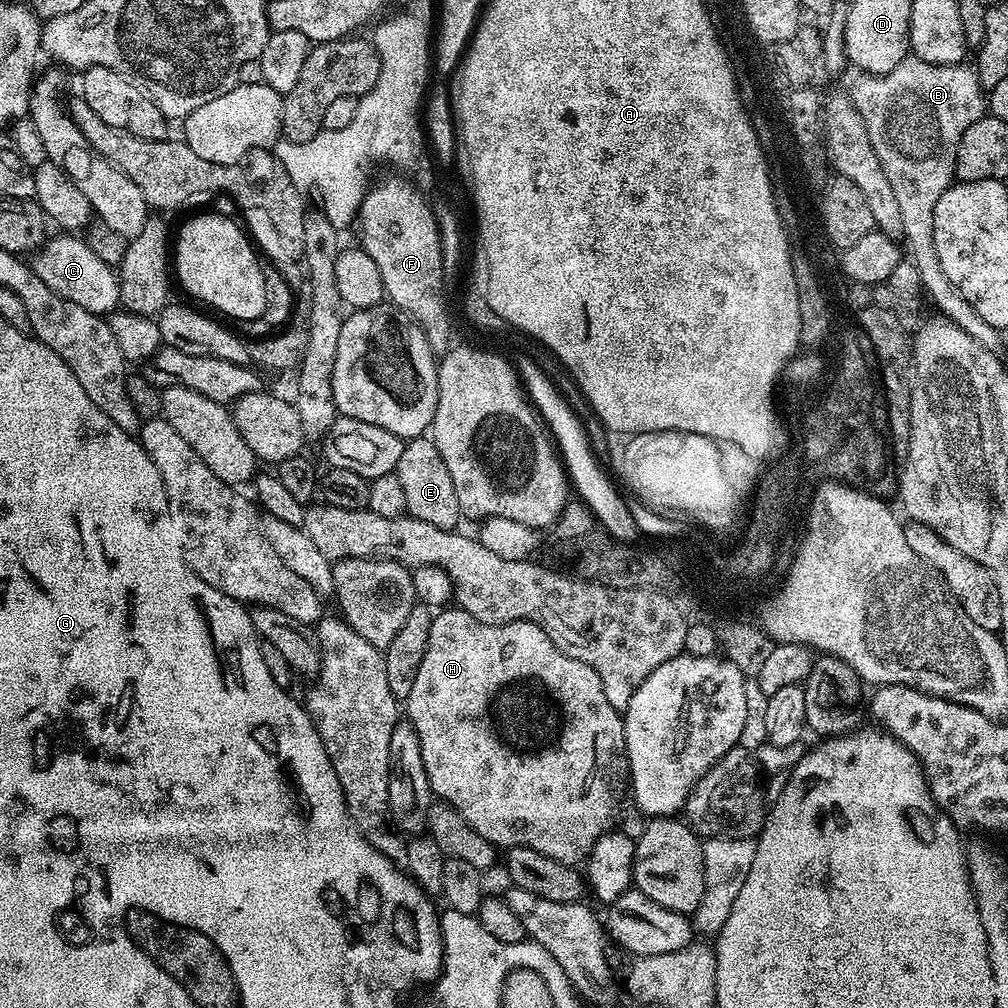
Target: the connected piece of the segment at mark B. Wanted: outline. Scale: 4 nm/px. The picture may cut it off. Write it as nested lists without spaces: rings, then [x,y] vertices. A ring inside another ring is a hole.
[[[909,55],[908,59],[903,60],[903,62],[901,62],[901,64],[899,64],[898,66],[894,66],[894,70],[890,70],[886,74],[882,74],[881,76],[870,76],[867,74],[861,75],[859,77],[861,80],[857,82],[856,89],[854,90],[851,89],[850,95],[852,98],[852,103],[855,104],[856,109],[858,110],[858,114],[862,114],[862,122],[866,122],[866,134],[870,138],[870,143],[872,143],[874,146],[874,154],[878,154],[878,162],[882,166],[882,170],[886,170],[886,178],[890,178],[890,186],[892,189],[894,189],[894,195],[896,195],[898,198],[898,207],[900,207],[902,210],[902,226],[904,227],[903,239],[905,241],[908,240],[908,250],[906,246],[906,252],[907,255],[910,257],[910,259],[912,259],[912,261],[914,262],[914,266],[918,266],[918,274],[921,275],[922,277],[923,291],[926,293],[926,296],[928,292],[929,298],[932,299],[934,303],[936,303],[937,308],[940,310],[939,315],[941,317],[952,320],[955,324],[958,325],[959,328],[961,328],[962,330],[966,330],[966,334],[970,334],[970,338],[974,338],[974,342],[978,342],[982,346],[986,346],[986,350],[999,353],[1001,351],[1000,349],[1000,336],[1002,336],[1001,329],[995,328],[994,326],[990,326],[990,322],[986,322],[985,320],[983,320],[983,318],[979,316],[978,310],[974,310],[974,306],[970,306],[970,302],[966,302],[966,298],[962,298],[962,294],[958,294],[958,290],[956,289],[956,287],[952,285],[952,283],[950,282],[950,278],[946,278],[946,273],[944,273],[944,271],[942,270],[942,262],[938,262],[938,250],[934,250],[934,206],[938,206],[938,198],[942,198],[942,194],[946,194],[946,190],[952,187],[954,183],[954,177],[956,174],[956,155],[958,154],[958,142],[962,142],[962,134],[966,134],[966,129],[969,128],[970,126],[974,126],[974,122],[978,122],[986,114],[985,89],[981,88],[980,84],[966,84],[968,76],[964,78],[964,74],[966,74],[966,70],[956,70],[956,64],[954,64],[954,70],[942,70],[942,64],[931,64],[930,62],[926,62],[925,60],[920,60],[914,55]]]

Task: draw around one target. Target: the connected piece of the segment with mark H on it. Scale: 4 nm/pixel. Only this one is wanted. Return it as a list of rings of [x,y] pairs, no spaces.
[[[448,606],[437,611],[430,626],[430,642],[426,642],[426,654],[422,654],[422,666],[418,666],[418,675],[411,687],[406,707],[407,723],[418,734],[418,746],[422,746],[422,762],[426,762],[426,778],[430,778],[433,797],[458,810],[465,822],[475,832],[482,834],[486,842],[495,844],[497,849],[529,847],[548,859],[576,866],[587,861],[594,842],[598,842],[598,838],[602,838],[613,827],[630,788],[623,715],[616,712],[614,706],[610,706],[598,674],[594,674],[594,670],[586,666],[586,662],[578,662],[578,658],[562,654],[562,650],[558,650],[558,646],[550,642],[546,630],[542,630],[537,624],[528,620],[509,624],[478,622],[478,618],[466,614],[459,606]]]

